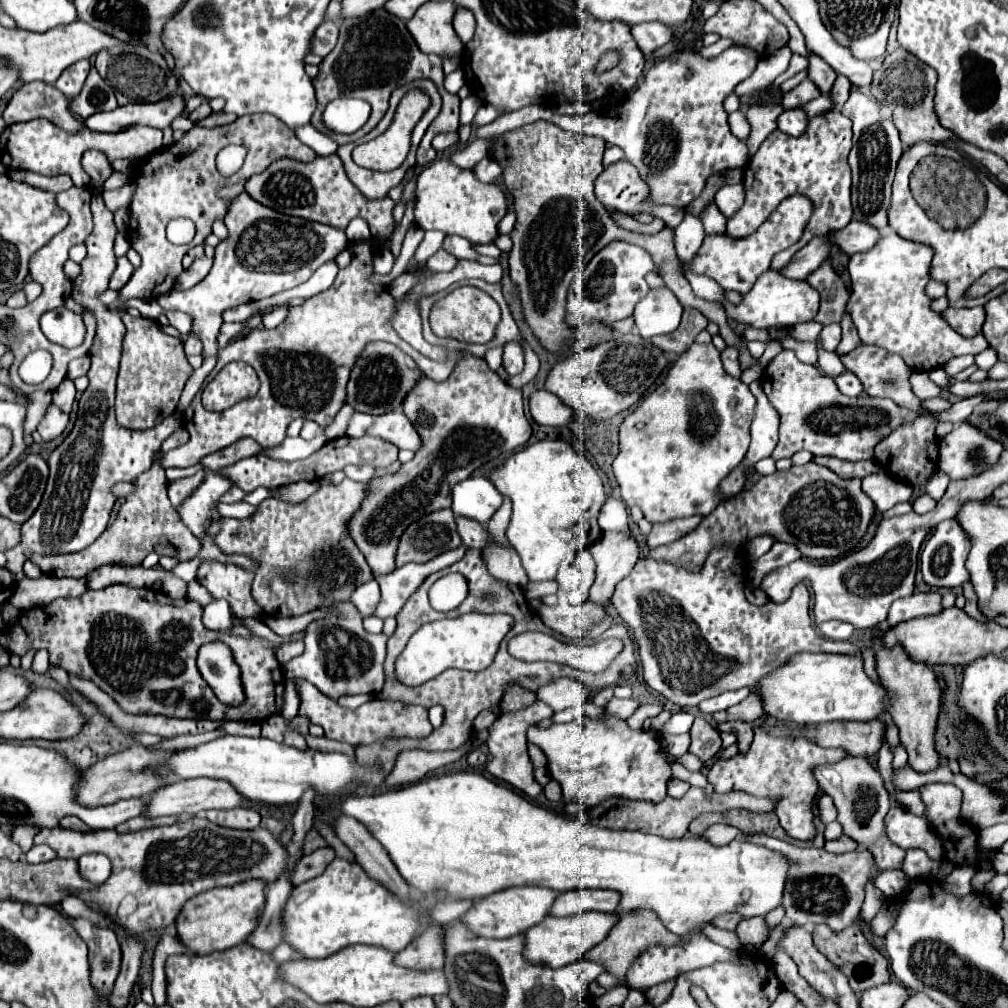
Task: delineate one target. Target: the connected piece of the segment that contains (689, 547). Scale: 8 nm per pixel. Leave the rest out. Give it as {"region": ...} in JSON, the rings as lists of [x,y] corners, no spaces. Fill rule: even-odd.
{"region":[[[809,462],[805,466],[791,466],[785,472],[777,470],[771,476],[761,476],[753,486],[749,486],[747,490],[737,494],[735,498],[721,502],[711,514],[707,514],[701,520],[701,524],[693,532],[685,534],[683,538],[675,540],[667,546],[653,548],[649,552],[649,556],[655,560],[661,560],[661,562],[671,562],[671,564],[683,566],[691,572],[698,572],[703,567],[713,544],[731,542],[733,546],[737,546],[737,542],[743,544],[743,542],[749,542],[751,538],[767,534],[777,542],[795,544],[801,550],[801,554],[809,560],[825,562],[825,560],[837,560],[837,558],[853,552],[857,548],[857,542],[861,542],[863,536],[867,534],[869,524],[873,520],[875,520],[875,504],[871,502],[871,498],[867,494],[863,494],[861,478],[847,478],[845,480],[829,468],[819,466],[815,462]]]}

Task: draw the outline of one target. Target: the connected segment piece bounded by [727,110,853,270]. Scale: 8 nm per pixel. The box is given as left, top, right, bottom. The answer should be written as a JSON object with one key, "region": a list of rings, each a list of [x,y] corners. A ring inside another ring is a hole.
{"region":[[[831,110],[823,116],[809,118],[807,132],[799,138],[793,138],[789,134],[783,134],[781,130],[775,130],[767,136],[767,140],[761,144],[761,148],[751,156],[749,164],[743,170],[743,186],[747,192],[743,208],[727,220],[727,234],[733,238],[749,236],[769,218],[771,210],[779,206],[779,202],[793,192],[797,194],[803,190],[807,198],[813,202],[813,216],[807,224],[805,234],[797,244],[791,248],[779,252],[771,268],[781,270],[793,256],[809,244],[809,240],[817,236],[825,236],[829,232],[837,232],[845,228],[851,222],[853,210],[851,210],[851,170],[847,164],[847,154],[852,148],[851,120],[845,118],[839,110]]]}

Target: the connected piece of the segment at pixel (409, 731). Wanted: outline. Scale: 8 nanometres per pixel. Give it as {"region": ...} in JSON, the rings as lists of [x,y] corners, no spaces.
{"region":[[[293,678],[293,684],[297,684],[297,692],[301,692],[301,708],[299,714],[311,720],[313,724],[323,726],[325,736],[339,740],[339,742],[349,742],[351,746],[359,744],[371,744],[381,738],[401,738],[401,736],[427,736],[431,734],[433,726],[427,718],[427,708],[423,706],[409,706],[401,702],[389,702],[389,700],[369,700],[367,704],[347,710],[341,708],[337,702],[333,702],[329,696],[319,692],[313,684],[307,680],[297,680]]]}

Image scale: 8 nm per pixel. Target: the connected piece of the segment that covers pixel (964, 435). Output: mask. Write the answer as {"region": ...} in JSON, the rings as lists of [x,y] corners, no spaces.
{"region":[[[963,422],[959,428],[943,436],[939,444],[939,470],[951,480],[967,480],[969,476],[985,472],[985,468],[993,468],[997,456],[1005,450],[1001,442],[969,422]]]}

